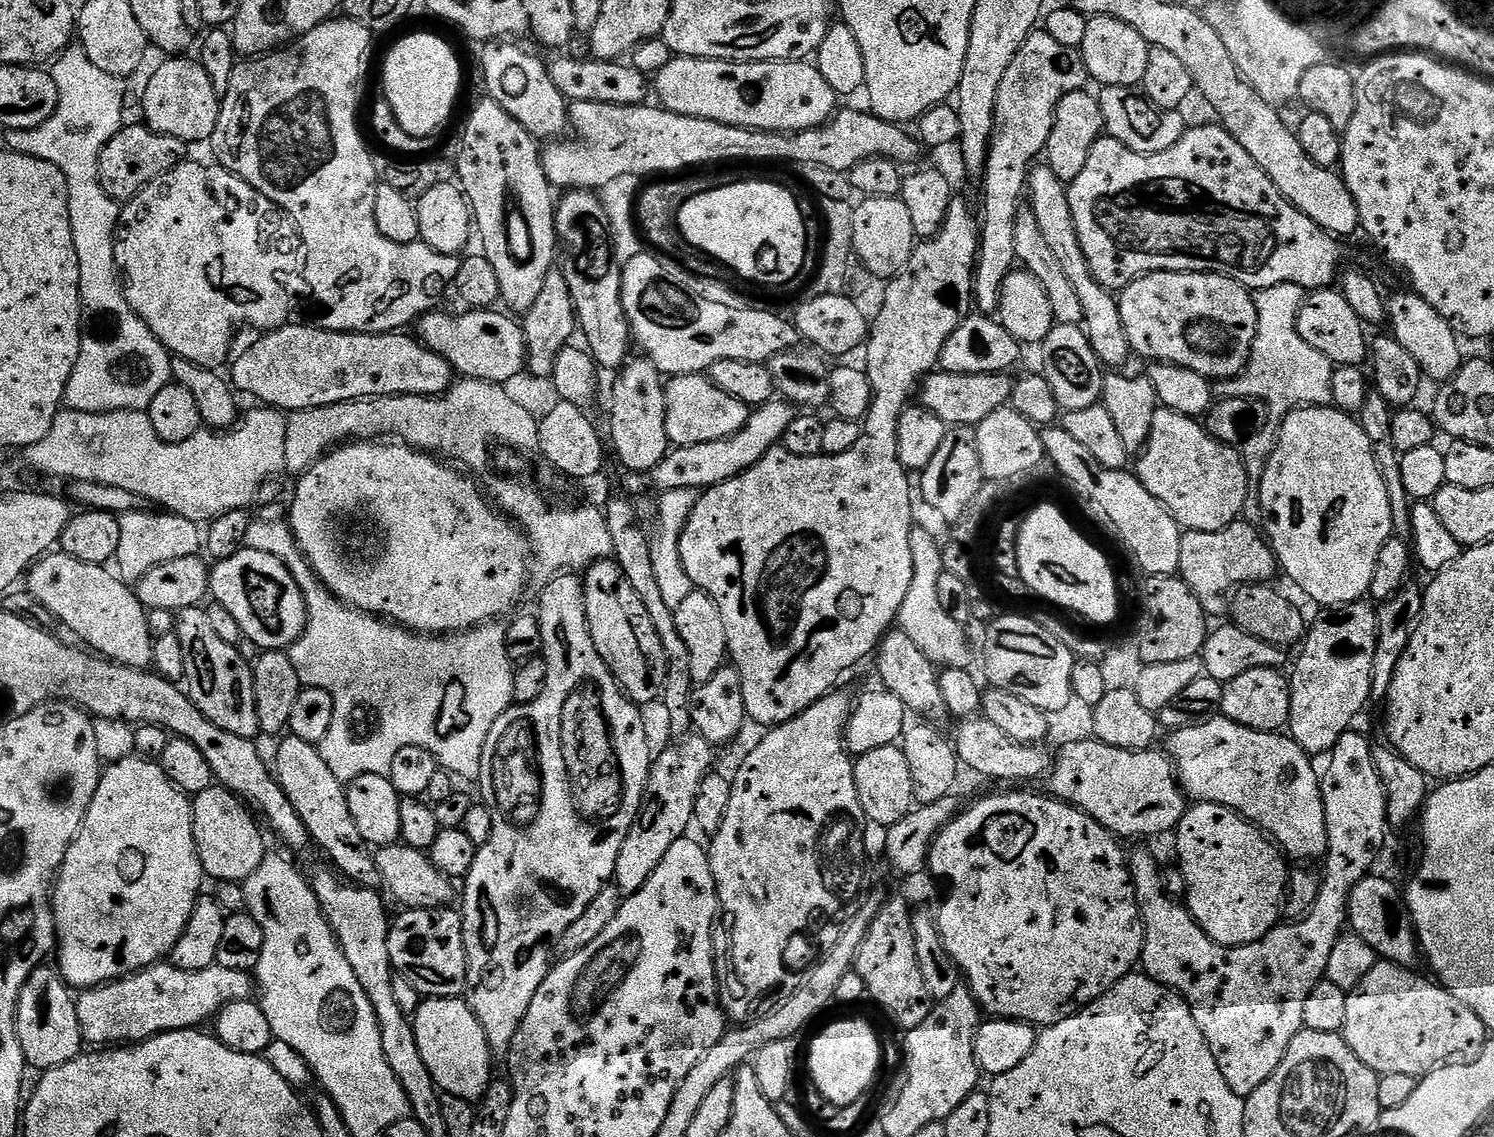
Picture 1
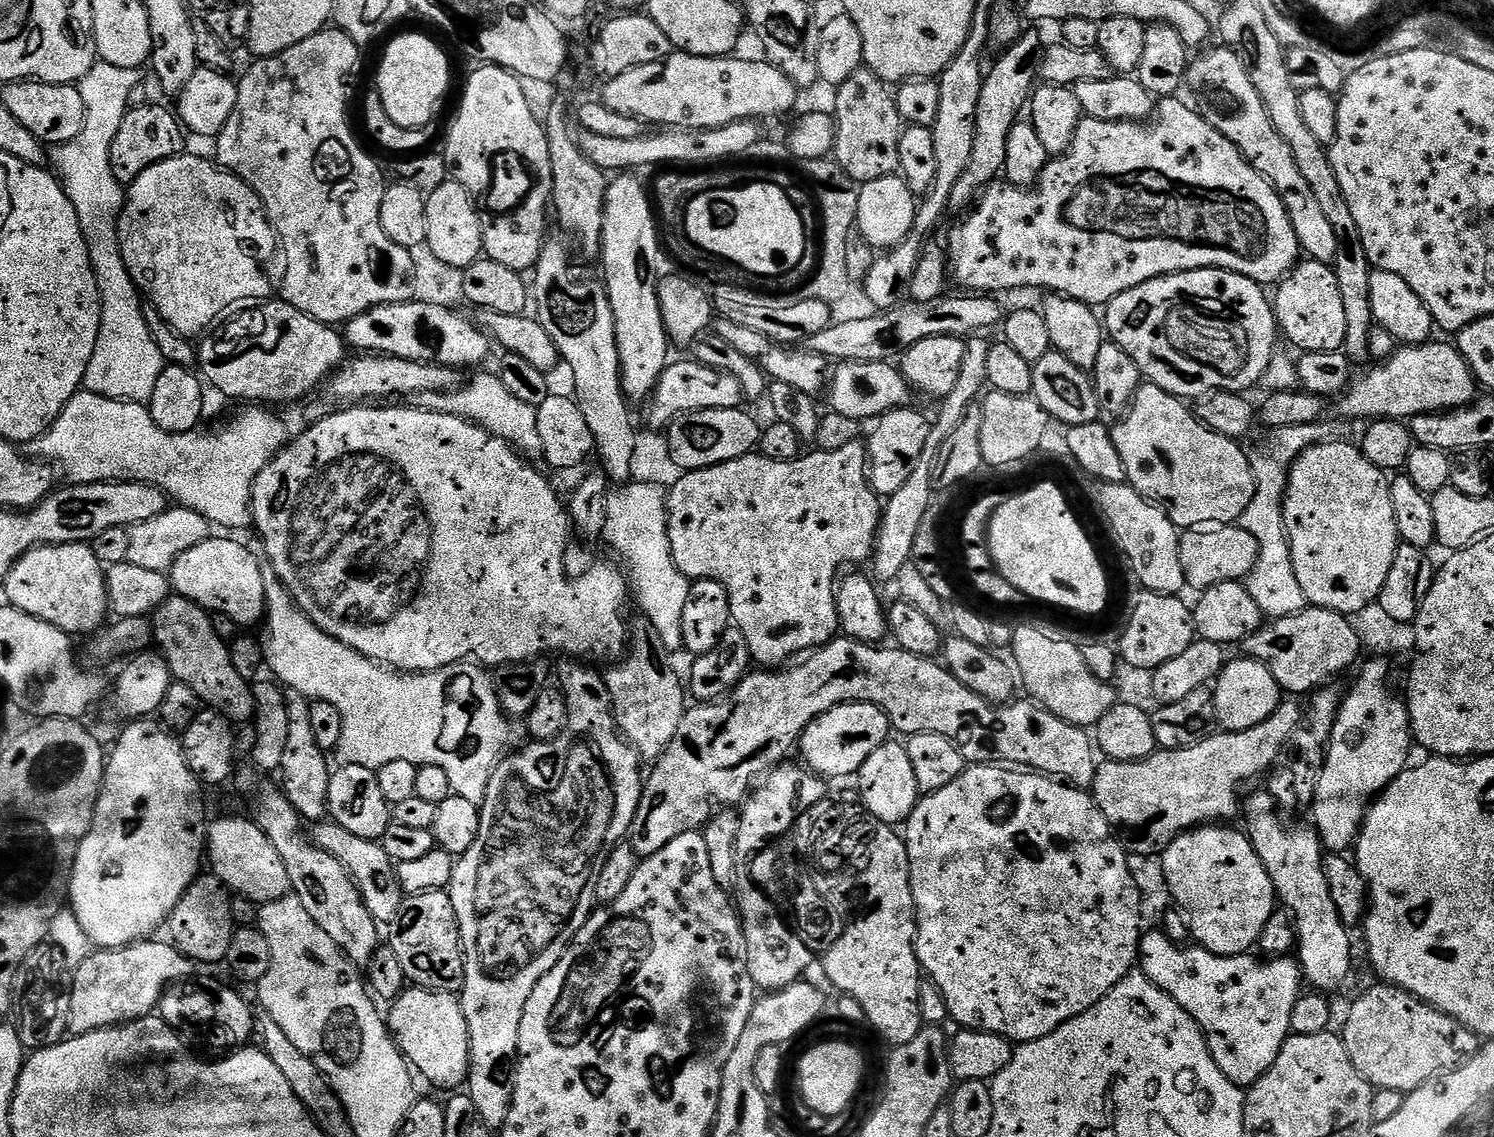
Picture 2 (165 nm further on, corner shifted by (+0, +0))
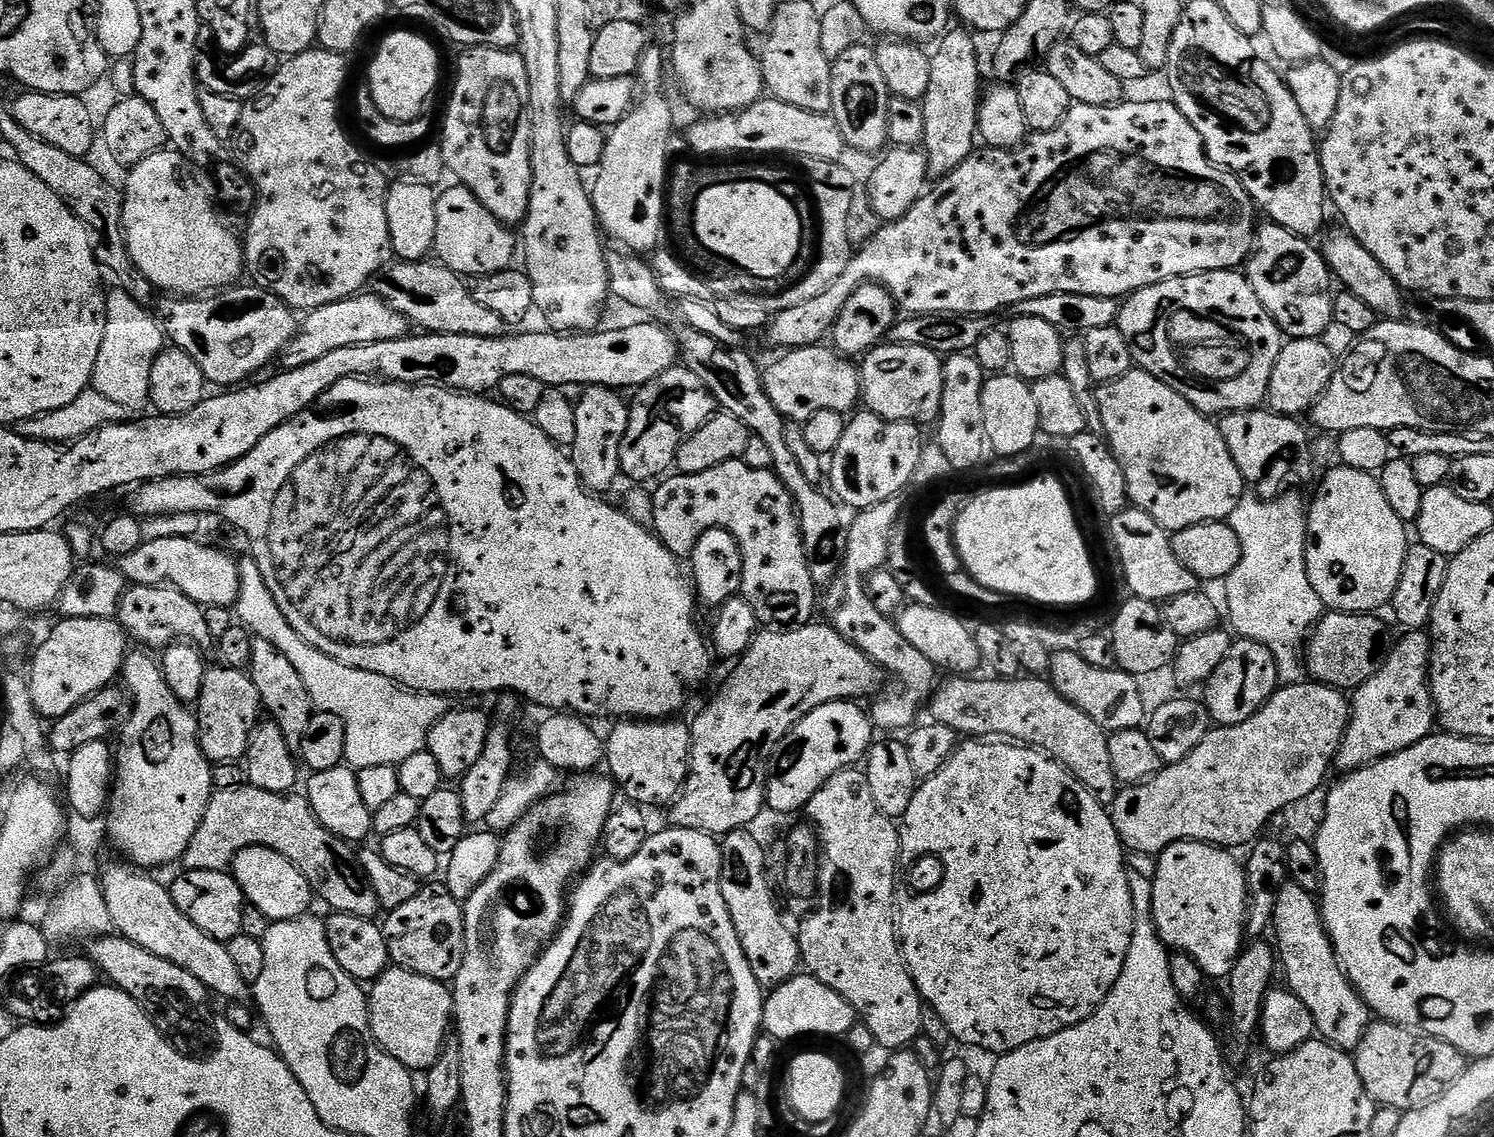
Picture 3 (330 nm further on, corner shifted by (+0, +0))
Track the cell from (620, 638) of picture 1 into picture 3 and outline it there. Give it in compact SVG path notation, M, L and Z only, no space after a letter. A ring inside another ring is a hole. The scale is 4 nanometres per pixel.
M680 718L662 720L621 719L606 736L606 768L617 789L641 806L671 805L684 791L692 759L692 730Z

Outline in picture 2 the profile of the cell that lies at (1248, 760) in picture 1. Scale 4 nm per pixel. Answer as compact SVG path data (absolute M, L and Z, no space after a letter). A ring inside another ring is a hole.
M1256 792L1249 800L1247 797L1242 812L1245 817L1248 815L1246 835L1251 840L1258 858L1262 858L1262 866L1266 866L1266 874L1270 874L1270 882L1274 882L1276 899L1283 905L1295 924L1294 952L1298 957L1303 979L1307 983L1309 980L1313 989L1324 994L1332 994L1335 988L1340 988L1347 982L1348 975L1352 972L1352 940L1348 937L1349 925L1342 922L1338 914L1338 906L1334 906L1334 898L1330 898L1330 882L1326 878L1324 869L1326 849L1320 842L1320 835L1316 833L1315 827L1308 825L1307 828L1304 824L1288 829L1276 813L1275 798L1268 792Z

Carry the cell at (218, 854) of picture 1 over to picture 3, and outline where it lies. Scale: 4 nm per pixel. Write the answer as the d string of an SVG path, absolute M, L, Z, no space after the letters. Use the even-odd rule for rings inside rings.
M250 846L242 849L232 859L230 871L238 886L242 886L245 901L258 906L258 910L266 914L268 921L293 920L309 915L311 908L308 907L311 906L312 899L314 900L310 882L306 882L298 866L294 866L294 862L287 860L282 854L262 846Z

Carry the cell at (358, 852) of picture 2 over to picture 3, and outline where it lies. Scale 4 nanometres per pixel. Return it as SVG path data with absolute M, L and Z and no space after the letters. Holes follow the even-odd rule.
M220 788L213 791L206 806L206 814L186 846L182 864L188 870L231 869L232 859L250 846L262 846L282 854L310 882L313 893L329 904L332 912L354 914L358 918L373 919L381 911L378 894L370 886L370 878L360 865L357 849L347 840L338 838L314 814L303 795L244 788Z

